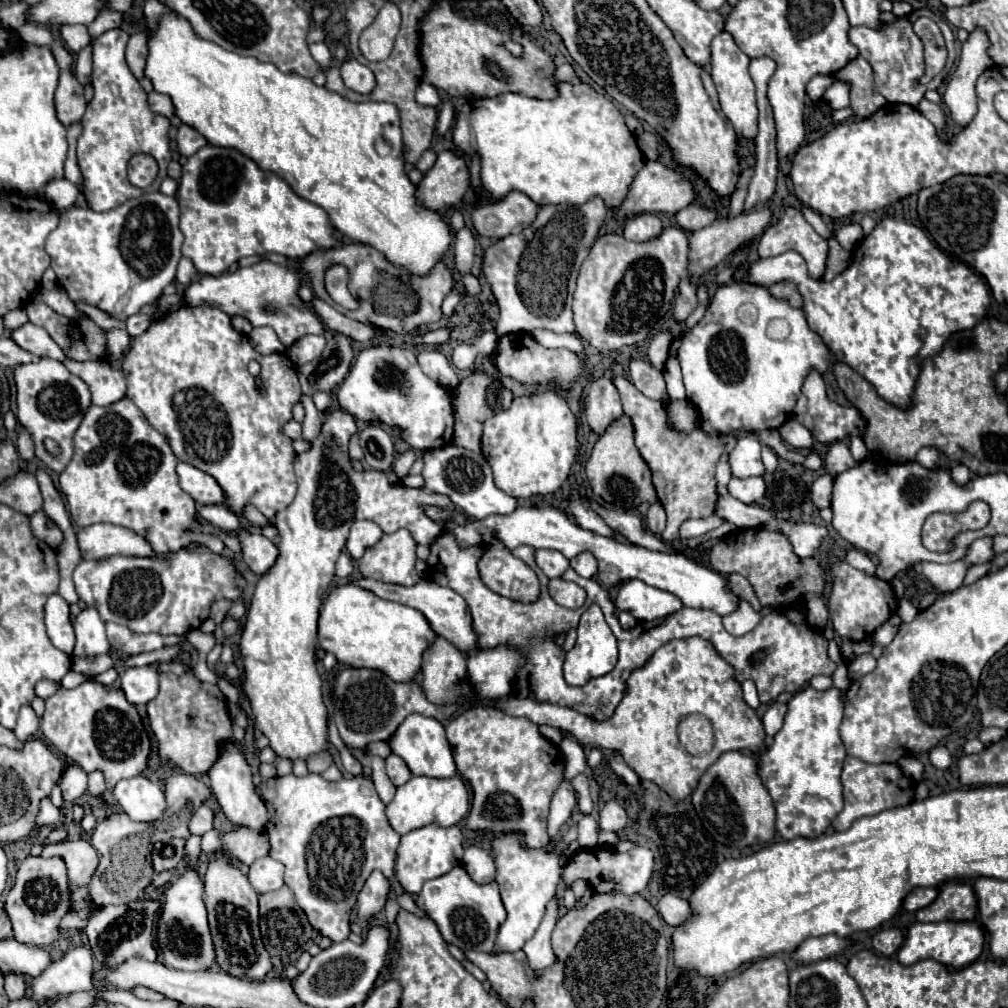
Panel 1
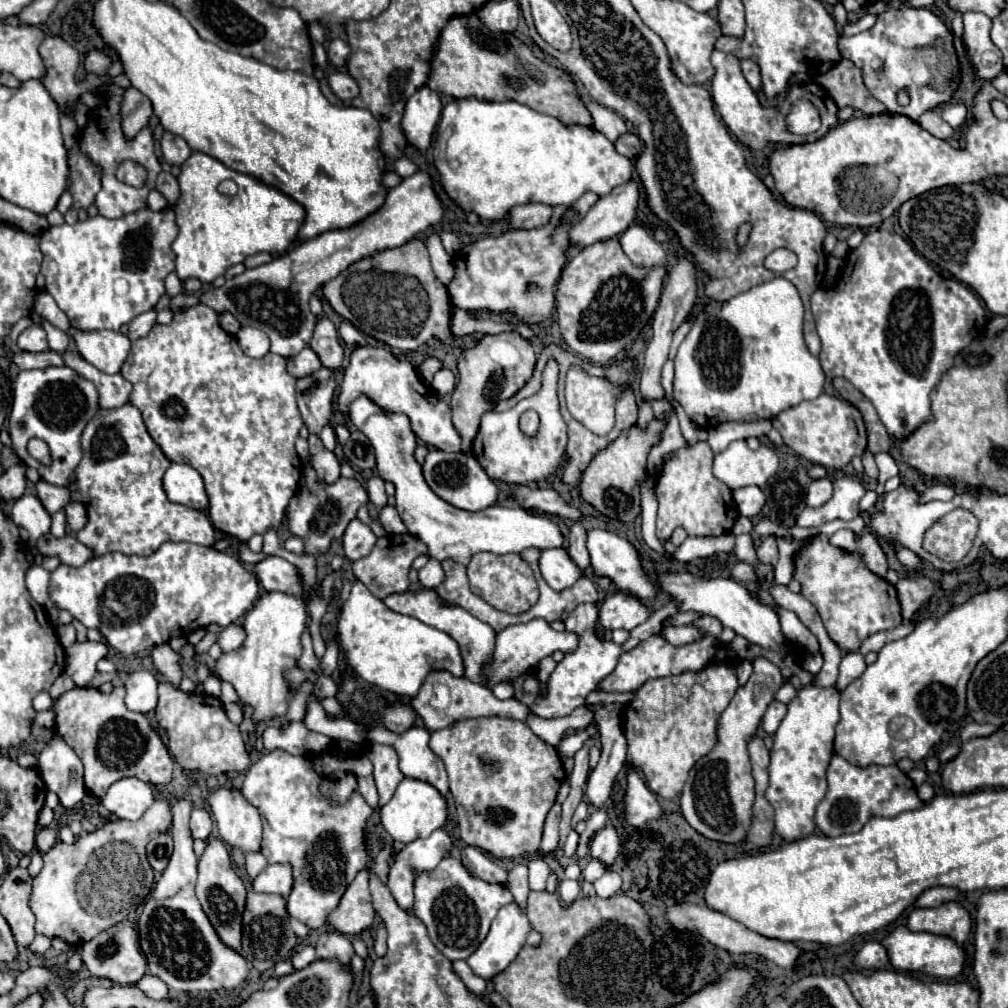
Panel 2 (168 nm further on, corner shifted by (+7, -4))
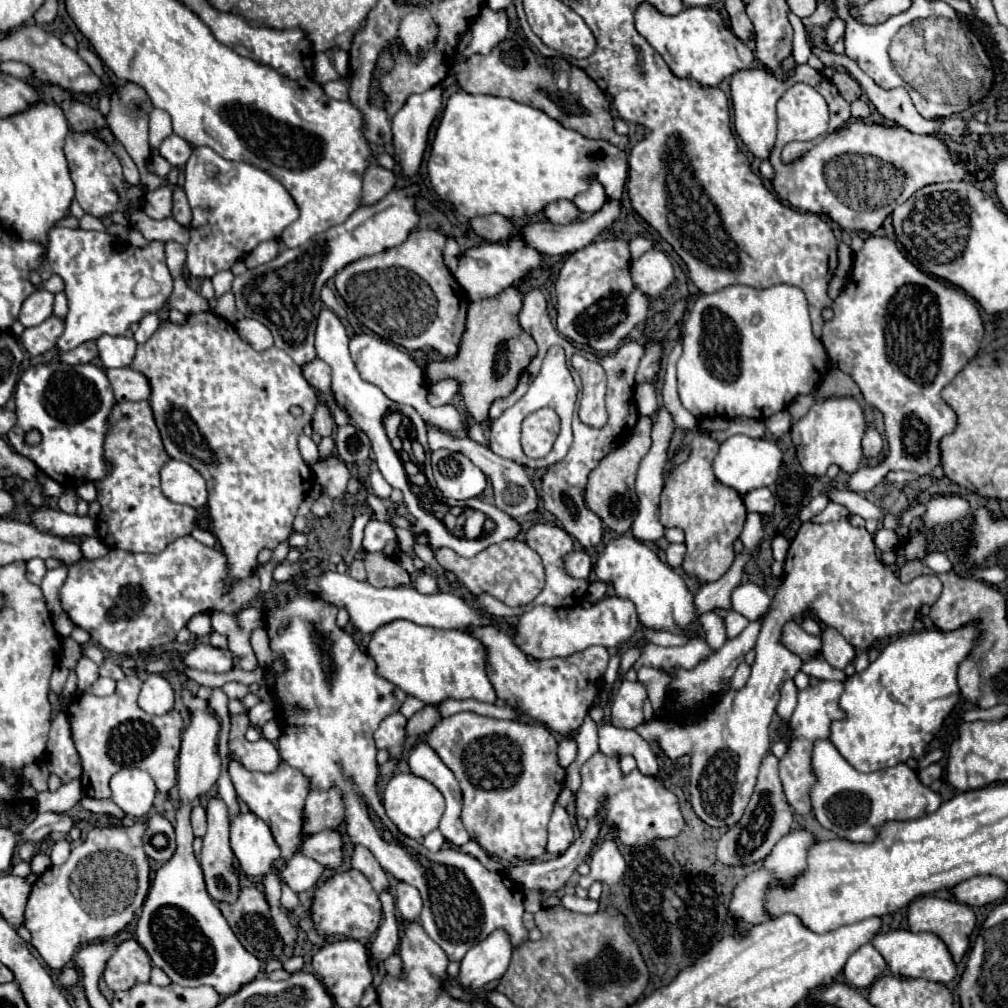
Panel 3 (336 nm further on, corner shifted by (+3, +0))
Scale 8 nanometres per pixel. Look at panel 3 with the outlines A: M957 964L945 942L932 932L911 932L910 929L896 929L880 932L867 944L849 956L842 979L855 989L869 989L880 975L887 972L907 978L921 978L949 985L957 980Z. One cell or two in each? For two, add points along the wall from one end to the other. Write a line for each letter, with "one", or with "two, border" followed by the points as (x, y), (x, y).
A: two, border (871, 941), (886, 963), (888, 971)

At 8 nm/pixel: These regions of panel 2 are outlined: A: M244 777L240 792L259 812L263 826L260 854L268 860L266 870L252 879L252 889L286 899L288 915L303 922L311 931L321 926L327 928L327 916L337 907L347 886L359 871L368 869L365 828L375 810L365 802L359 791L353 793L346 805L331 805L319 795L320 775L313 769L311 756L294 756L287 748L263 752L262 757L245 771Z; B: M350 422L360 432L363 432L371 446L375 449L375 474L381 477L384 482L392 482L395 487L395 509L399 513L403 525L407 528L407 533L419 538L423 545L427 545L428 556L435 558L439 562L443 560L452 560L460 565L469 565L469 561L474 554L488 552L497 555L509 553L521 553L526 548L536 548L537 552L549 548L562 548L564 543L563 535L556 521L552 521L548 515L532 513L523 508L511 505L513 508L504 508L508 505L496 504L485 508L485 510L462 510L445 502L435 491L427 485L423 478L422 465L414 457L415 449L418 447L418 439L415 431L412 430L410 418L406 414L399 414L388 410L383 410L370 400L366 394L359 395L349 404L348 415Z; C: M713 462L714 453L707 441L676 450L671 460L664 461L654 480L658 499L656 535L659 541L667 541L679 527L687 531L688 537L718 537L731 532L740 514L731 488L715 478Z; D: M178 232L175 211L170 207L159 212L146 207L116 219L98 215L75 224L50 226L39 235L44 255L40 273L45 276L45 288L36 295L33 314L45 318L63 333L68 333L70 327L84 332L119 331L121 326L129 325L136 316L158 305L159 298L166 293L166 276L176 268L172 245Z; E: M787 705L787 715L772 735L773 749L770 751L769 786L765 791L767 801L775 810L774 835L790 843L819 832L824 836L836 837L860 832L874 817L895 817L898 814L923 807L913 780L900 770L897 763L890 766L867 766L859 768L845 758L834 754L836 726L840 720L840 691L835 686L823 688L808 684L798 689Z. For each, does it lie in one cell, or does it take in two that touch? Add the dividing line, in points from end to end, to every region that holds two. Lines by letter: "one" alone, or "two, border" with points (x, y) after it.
A: two, border (268, 864), (288, 862), (292, 867), (294, 881), (286, 899)
B: one
C: one
D: two, border (43, 289), (68, 317), (70, 326)
E: two, border (833, 752), (827, 763), (824, 775), (826, 790), (815, 806), (813, 820), (817, 831)

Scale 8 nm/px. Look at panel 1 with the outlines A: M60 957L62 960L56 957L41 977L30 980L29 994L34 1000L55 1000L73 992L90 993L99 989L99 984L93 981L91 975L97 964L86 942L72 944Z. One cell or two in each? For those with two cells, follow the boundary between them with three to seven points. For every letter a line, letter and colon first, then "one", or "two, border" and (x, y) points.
A: one

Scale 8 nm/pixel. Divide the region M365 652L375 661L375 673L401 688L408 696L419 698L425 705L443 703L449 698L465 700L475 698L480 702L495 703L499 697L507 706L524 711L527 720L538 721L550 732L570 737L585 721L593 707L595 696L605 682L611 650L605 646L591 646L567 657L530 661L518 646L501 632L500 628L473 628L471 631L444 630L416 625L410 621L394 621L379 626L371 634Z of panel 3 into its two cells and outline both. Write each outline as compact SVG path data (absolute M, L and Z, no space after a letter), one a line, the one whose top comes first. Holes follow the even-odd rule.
M394 621L387 623L387 625L379 626L378 630L375 630L374 633L371 634L371 639L369 640L369 644L367 644L367 648L365 648L365 652L375 661L375 673L378 674L378 676L386 678L388 682L391 682L391 684L395 684L395 686L401 688L401 690L403 690L403 692L408 696L419 698L419 700L421 700L425 705L443 703L449 698L457 700L475 698L475 700L480 700L480 702L495 703L495 689L486 673L485 650L481 642L479 642L477 638L474 638L471 631L464 632L461 630L436 629L430 628L430 626L416 625L410 621Z
M473 628L472 635L485 650L486 673L496 697L507 706L523 710L527 720L538 721L550 732L567 737L576 733L605 682L611 650L596 645L567 657L530 661L500 628Z

